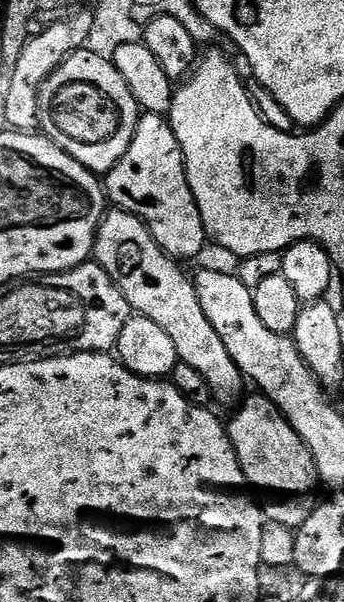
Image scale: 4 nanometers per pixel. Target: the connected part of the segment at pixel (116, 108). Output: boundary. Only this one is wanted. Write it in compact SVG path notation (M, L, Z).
M92 50L68 56L39 88L39 128L65 154L77 158L81 166L96 174L106 174L121 162L141 115L125 78L114 63Z

